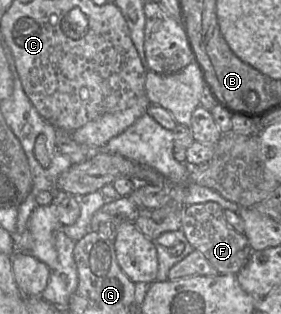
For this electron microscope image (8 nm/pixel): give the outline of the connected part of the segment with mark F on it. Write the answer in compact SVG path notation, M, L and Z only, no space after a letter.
M215 202L192 204L183 209L180 230L194 251L171 267L168 272L169 280L198 275L236 275L247 263L253 249L246 236L227 222L224 211Z

